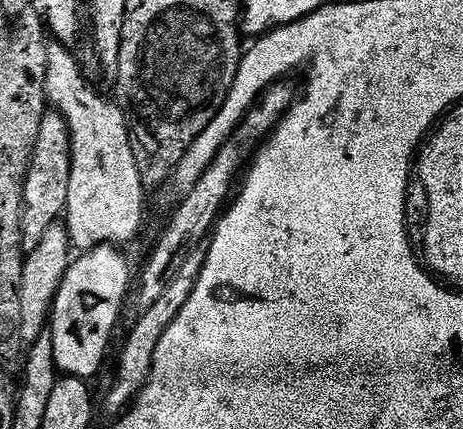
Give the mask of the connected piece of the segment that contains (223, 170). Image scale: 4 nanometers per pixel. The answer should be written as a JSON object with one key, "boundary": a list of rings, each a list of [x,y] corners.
{"boundary":[[[277,82],[274,86],[267,87],[266,90],[264,87],[260,91],[257,101],[253,103],[253,107],[246,112],[241,123],[234,128],[233,135],[219,148],[215,160],[211,160],[211,164],[203,172],[203,176],[199,176],[199,180],[186,189],[189,191],[186,192],[185,199],[178,204],[177,211],[170,216],[169,223],[166,224],[165,231],[161,234],[161,239],[154,244],[153,251],[150,252],[149,259],[146,260],[145,267],[141,270],[141,287],[138,290],[136,287],[135,290],[135,298],[137,294],[138,307],[141,310],[149,310],[151,304],[155,304],[155,300],[159,300],[159,296],[163,296],[167,284],[171,284],[171,280],[175,280],[179,268],[183,268],[183,263],[187,261],[187,256],[191,256],[191,252],[198,249],[212,235],[213,228],[217,225],[217,219],[223,213],[223,207],[230,201],[231,195],[234,193],[239,175],[254,161],[259,147],[277,129],[282,118],[289,113],[298,94],[299,90],[296,90],[289,82]]]}

